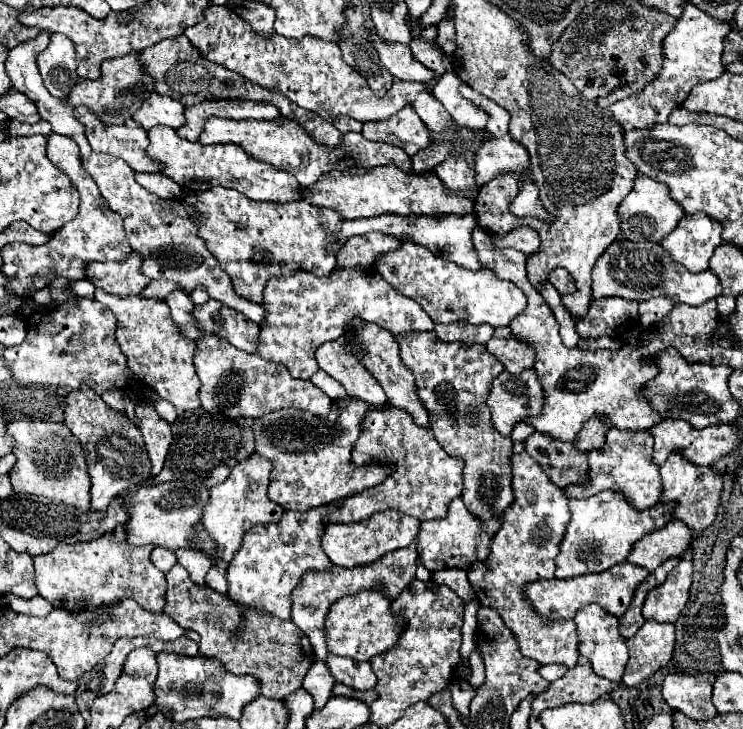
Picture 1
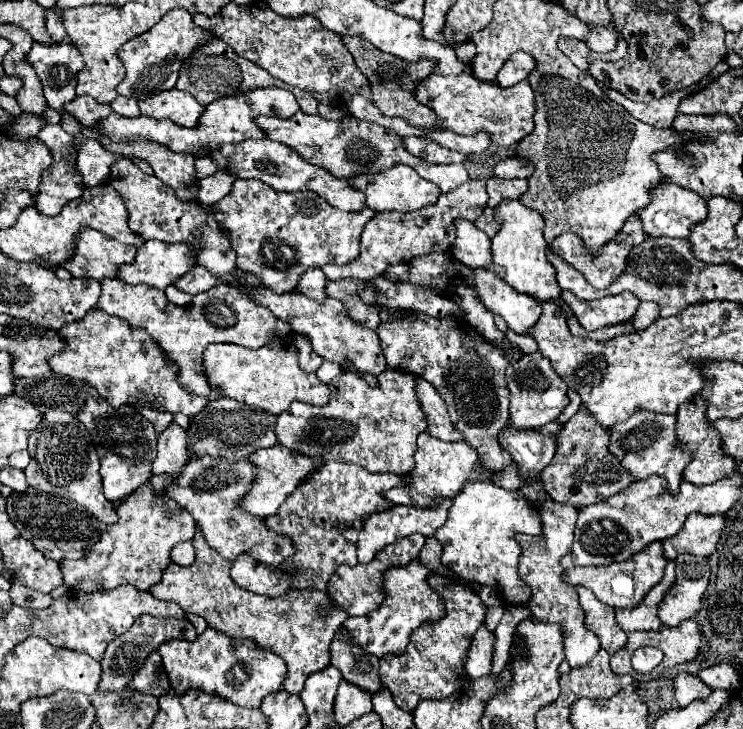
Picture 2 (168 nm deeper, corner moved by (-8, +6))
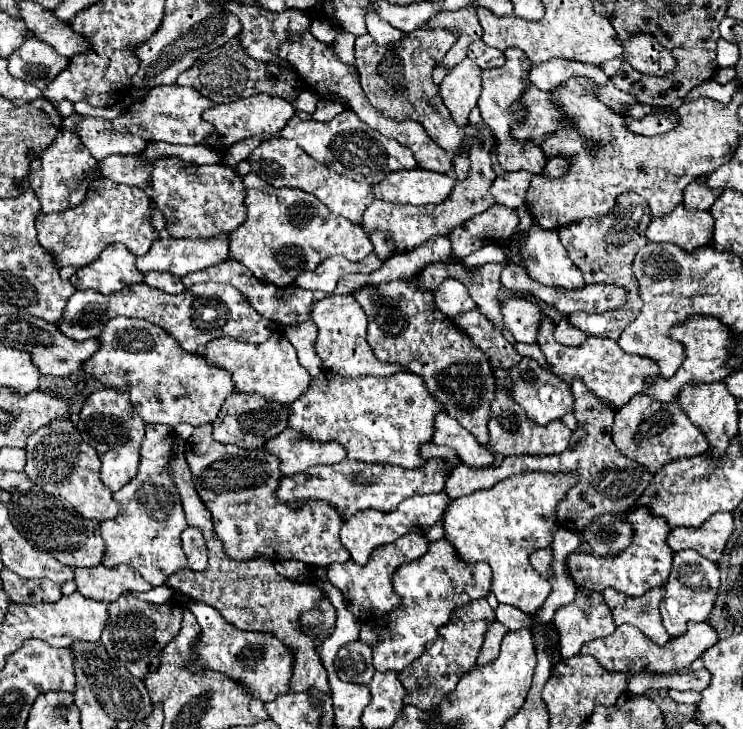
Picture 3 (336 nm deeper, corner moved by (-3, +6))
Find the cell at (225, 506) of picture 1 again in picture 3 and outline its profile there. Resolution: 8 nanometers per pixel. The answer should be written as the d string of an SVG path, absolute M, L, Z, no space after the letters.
M284 429L280 435L266 441L264 449L280 459L278 469L282 477L292 477L314 465L332 465L344 459L344 449L340 449L334 441L308 441L298 433L290 433L290 429Z

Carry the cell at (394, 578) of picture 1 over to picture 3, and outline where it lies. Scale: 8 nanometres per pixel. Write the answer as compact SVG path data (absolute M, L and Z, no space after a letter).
M408 533L408 537L400 537L400 541L388 543L388 545L380 545L372 551L372 557L366 565L356 565L352 559L348 559L346 563L332 563L326 567L326 575L328 581L340 589L340 593L344 595L344 603L346 607L360 619L360 621L372 621L376 619L376 615L382 615L390 609L394 609L394 605L400 603L398 595L394 593L392 587L392 573L396 567L400 567L402 563L414 561L418 557L422 557L428 549L428 539L420 533Z

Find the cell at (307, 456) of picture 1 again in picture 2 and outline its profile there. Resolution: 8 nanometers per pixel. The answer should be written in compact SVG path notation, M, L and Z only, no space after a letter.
M387 369L377 379L379 385L371 387L367 381L361 381L361 377L357 377L355 373L339 373L329 383L331 397L327 405L317 407L307 403L291 403L291 407L277 417L277 441L295 453L321 457L321 465L327 461L343 461L365 467L367 471L387 471L397 475L409 473L415 465L413 455L417 451L417 435L427 429L425 411L421 409L421 403L417 403L415 397L415 377L409 373Z

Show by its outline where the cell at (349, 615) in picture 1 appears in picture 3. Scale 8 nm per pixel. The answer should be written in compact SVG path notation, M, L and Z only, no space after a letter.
M446 539L428 545L428 551L410 563L400 565L392 575L394 591L400 597L400 605L372 623L372 631L378 641L372 645L376 671L400 673L424 651L424 645L438 637L438 629L450 619L456 607L468 605L474 599L490 593L490 569L488 565L464 565L452 545Z

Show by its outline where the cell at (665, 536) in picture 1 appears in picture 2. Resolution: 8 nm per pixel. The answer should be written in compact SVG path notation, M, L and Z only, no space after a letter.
M689 515L681 531L663 541L665 557L673 561L681 553L709 557L715 553L719 537L725 529L725 515Z

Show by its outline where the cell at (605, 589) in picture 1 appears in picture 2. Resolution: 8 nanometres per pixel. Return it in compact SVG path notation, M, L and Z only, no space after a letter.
M653 541L643 551L635 553L633 557L629 557L623 563L613 563L613 565L605 565L605 567L589 565L589 567L569 569L565 573L565 581L569 581L571 585L583 585L583 587L591 589L599 601L603 601L615 609L617 607L633 609L635 605L641 603L641 599L649 593L649 589L661 581L665 565L667 565L667 559L663 555L663 545L661 545L661 541Z

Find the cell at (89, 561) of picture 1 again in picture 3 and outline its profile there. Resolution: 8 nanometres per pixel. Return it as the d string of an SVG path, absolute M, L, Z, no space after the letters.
M146 424L138 475L114 493L114 501L120 505L120 515L112 521L102 523L102 539L106 543L102 565L108 569L130 565L154 587L162 585L164 579L176 569L188 567L184 551L180 547L180 533L188 525L180 497L176 497L176 487L166 473L166 463L174 438L174 430L169 425Z

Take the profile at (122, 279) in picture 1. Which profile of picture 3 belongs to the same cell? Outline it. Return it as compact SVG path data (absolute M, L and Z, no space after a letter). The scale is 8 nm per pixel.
M160 237L152 243L146 255L136 257L136 267L142 275L150 271L160 271L160 273L172 273L176 277L184 277L188 273L214 267L224 259L228 259L228 237L220 237L220 241L188 241L188 239Z

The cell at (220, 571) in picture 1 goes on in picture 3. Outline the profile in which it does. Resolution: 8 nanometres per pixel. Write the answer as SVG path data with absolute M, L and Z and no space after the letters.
M202 425L186 441L186 459L196 493L212 513L214 533L224 543L226 557L234 561L250 561L256 557L270 561L298 559L318 567L350 559L350 553L340 543L342 519L332 505L308 501L292 511L276 501L274 489L280 483L280 473L276 457L268 455L268 451L222 445L212 439L212 425Z

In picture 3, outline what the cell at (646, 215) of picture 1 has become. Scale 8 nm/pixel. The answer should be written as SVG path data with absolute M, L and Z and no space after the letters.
M682 203L666 217L652 217L646 237L654 243L670 241L686 251L702 247L710 241L714 221L710 211L688 211Z

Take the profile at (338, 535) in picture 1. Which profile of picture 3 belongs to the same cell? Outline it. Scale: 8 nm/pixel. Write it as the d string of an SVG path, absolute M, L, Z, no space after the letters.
M446 491L440 493L430 493L430 495L416 495L410 497L408 501L402 501L398 505L396 511L392 513L380 513L380 511L366 511L366 513L356 513L356 517L352 517L350 521L344 523L342 531L340 531L340 539L342 545L348 549L350 557L358 563L358 565L366 565L370 553L384 545L384 543L392 543L398 537L414 531L414 533L426 533L434 523L438 523L444 515L444 509L448 505L450 497Z

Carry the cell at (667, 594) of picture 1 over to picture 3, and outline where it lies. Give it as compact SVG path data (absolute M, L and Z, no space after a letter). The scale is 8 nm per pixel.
M692 549L674 553L672 573L666 583L666 595L664 595L664 601L660 603L660 615L670 637L678 637L680 633L684 633L688 621L704 621L708 617L716 601L718 587L720 587L720 571L716 563L700 557Z

